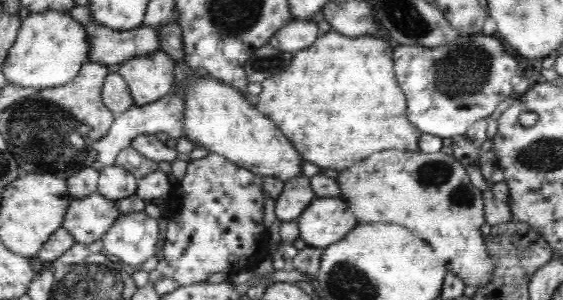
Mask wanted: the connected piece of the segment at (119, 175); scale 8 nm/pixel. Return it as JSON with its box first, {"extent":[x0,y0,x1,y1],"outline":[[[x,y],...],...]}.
{"extent":[97,164,138,199],"outline":[[[116,164],[99,172],[97,192],[109,199],[126,198],[137,192],[138,178]]]}

